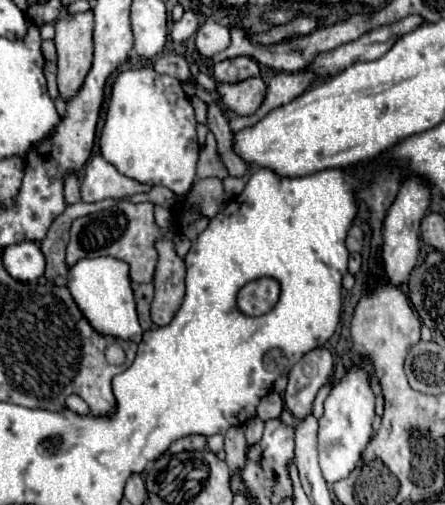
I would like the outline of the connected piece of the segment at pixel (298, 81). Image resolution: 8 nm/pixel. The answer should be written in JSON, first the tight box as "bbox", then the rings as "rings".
{"bbox":[231,74,315,130],"rings":[[[277,74],[271,78],[271,90],[267,88],[267,96],[265,102],[261,104],[261,108],[253,114],[253,116],[245,116],[245,118],[233,118],[231,120],[231,130],[241,130],[247,126],[253,126],[255,122],[259,122],[259,118],[263,118],[267,112],[291,102],[293,98],[297,98],[299,94],[303,94],[309,86],[315,84],[315,76],[313,74]]]}

